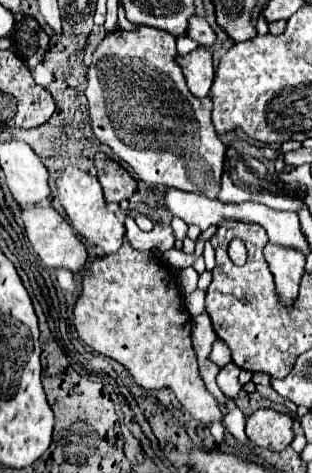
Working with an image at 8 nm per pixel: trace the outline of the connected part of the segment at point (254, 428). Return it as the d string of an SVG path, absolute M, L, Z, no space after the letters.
M258 409L246 419L246 435L256 447L282 451L294 439L292 419L272 409Z

